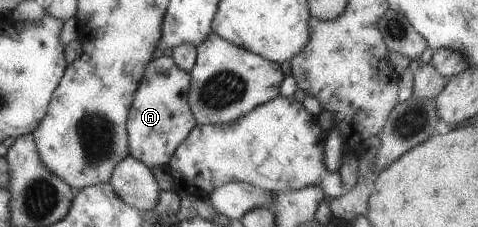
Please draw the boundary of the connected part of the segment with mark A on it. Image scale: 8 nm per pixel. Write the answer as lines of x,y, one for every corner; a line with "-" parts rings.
171,57
151,58
133,93
126,120
129,155
147,168
164,169
176,147
197,124
187,102
190,76

